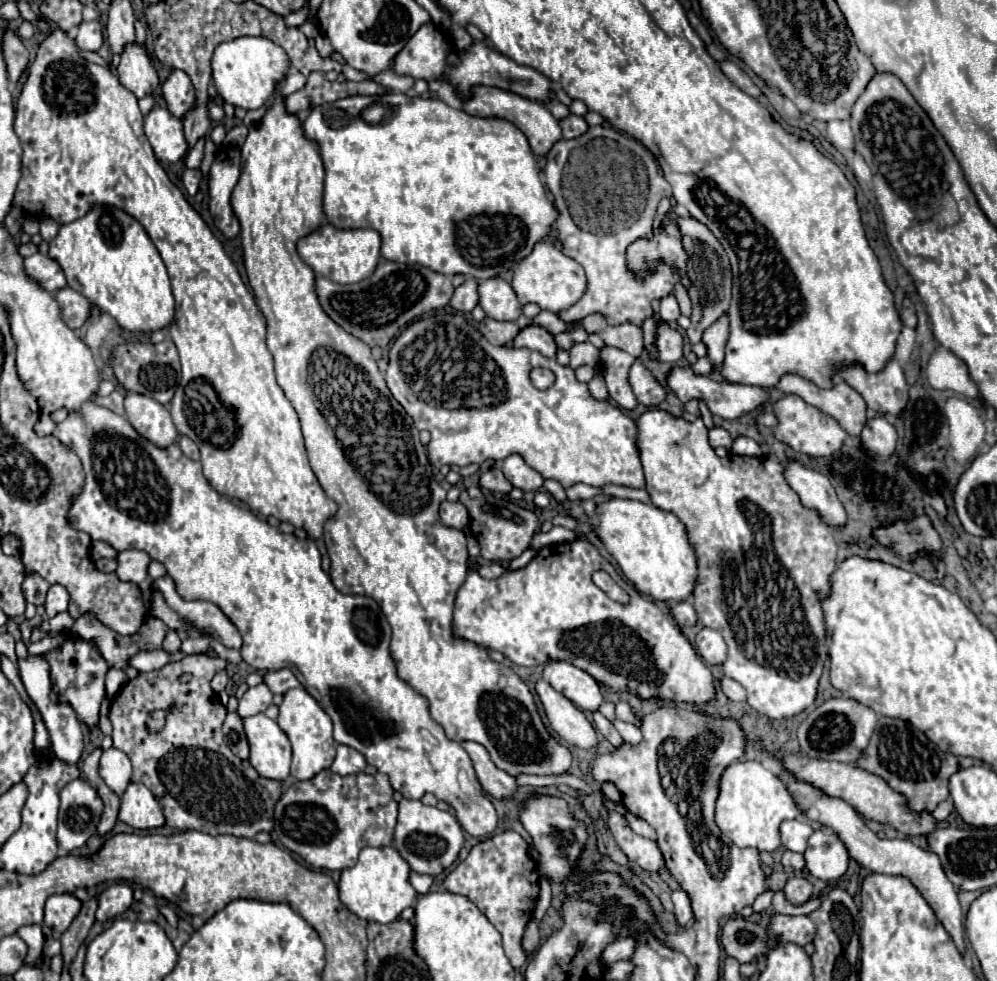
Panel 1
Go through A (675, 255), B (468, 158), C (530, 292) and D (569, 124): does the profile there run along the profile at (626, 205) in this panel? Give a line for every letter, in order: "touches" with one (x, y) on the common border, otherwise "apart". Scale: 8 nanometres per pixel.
A: touches (644, 273)
B: touches (557, 213)
C: touches (584, 275)
D: touches (576, 136)

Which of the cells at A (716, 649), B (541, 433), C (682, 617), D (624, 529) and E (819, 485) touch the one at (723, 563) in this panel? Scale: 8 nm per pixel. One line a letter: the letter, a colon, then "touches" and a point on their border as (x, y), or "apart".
A: touches (721, 636)
B: touches (639, 453)
C: touches (695, 611)
D: touches (688, 537)
E: touches (800, 498)

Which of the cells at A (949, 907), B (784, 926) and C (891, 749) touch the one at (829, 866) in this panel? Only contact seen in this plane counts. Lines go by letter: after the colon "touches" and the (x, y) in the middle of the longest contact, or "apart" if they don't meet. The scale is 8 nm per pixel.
A: touches (837, 836)
B: apart
C: apart

